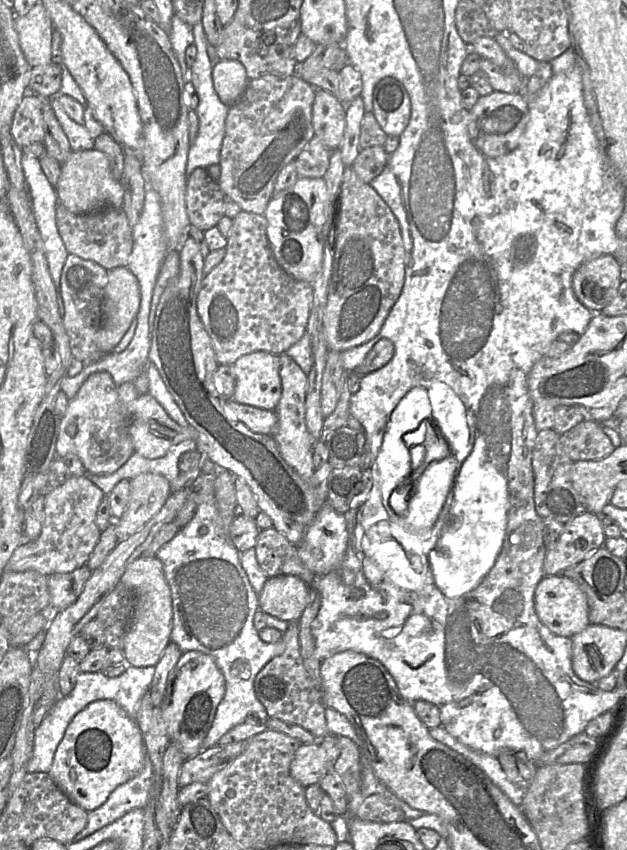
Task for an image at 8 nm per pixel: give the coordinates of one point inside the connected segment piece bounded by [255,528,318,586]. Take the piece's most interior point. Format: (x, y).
(277, 556)

